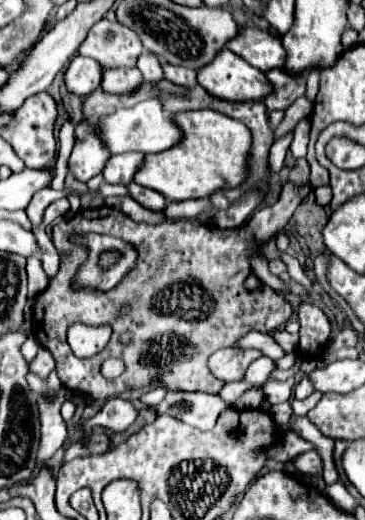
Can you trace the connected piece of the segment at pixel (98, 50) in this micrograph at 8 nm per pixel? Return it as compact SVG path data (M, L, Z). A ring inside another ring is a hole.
M107 18L95 22L79 46L81 56L97 60L103 68L133 68L141 50L143 44L133 30Z

